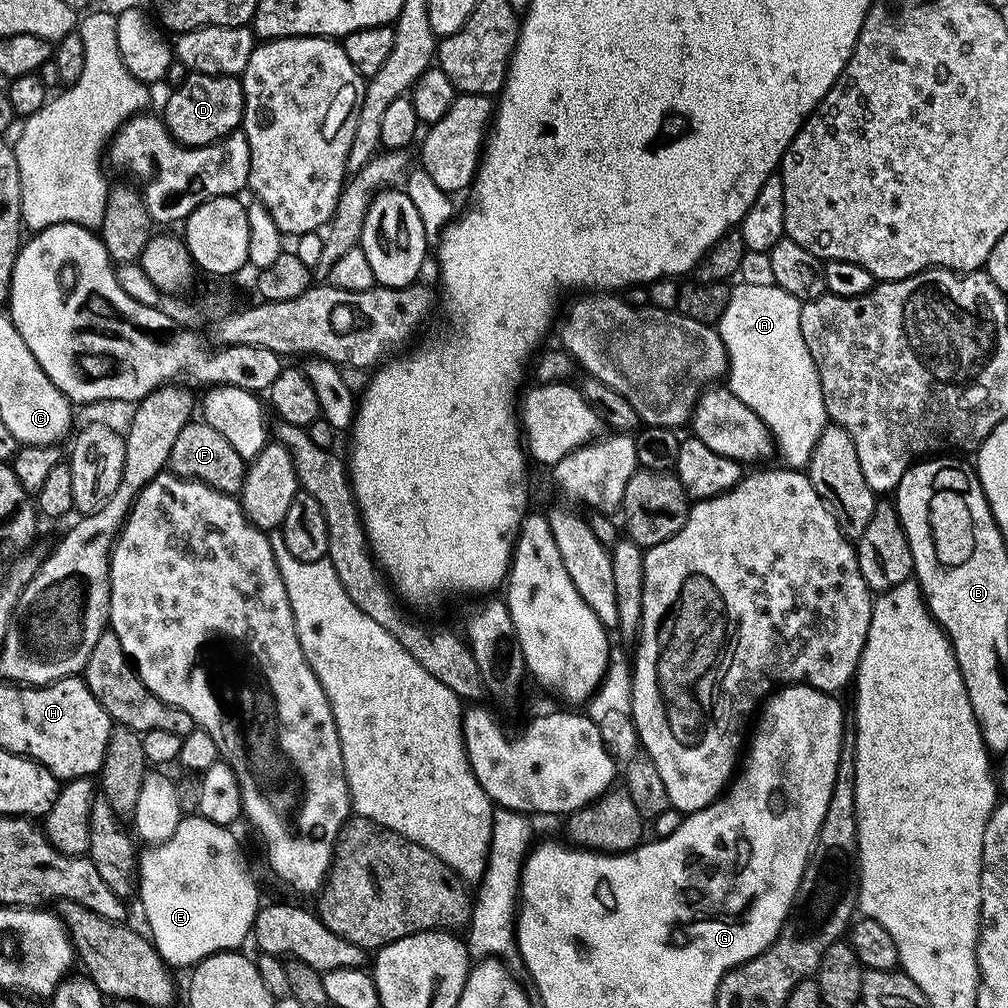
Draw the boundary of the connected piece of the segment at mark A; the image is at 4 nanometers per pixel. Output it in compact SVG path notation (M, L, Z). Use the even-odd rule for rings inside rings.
M772 282L744 284L741 288L732 288L730 306L726 306L726 314L718 325L720 337L728 351L726 380L731 392L743 404L750 406L750 410L754 410L762 422L766 422L772 437L776 439L779 459L784 459L788 463L785 465L792 470L807 469L825 428L830 424L820 375L806 346L806 338L802 338L801 307L800 301Z

